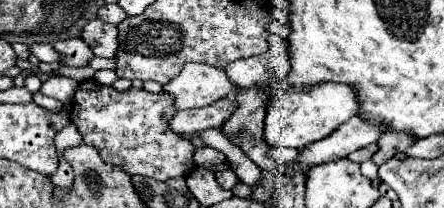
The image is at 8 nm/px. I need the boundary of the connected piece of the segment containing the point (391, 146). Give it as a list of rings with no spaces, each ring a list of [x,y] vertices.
[[[387,130],[381,134],[379,138],[379,152],[371,158],[377,166],[381,166],[383,162],[387,162],[389,158],[393,158],[397,152],[405,152],[407,146],[411,146],[417,138],[407,138],[407,134],[399,134],[397,130]]]

